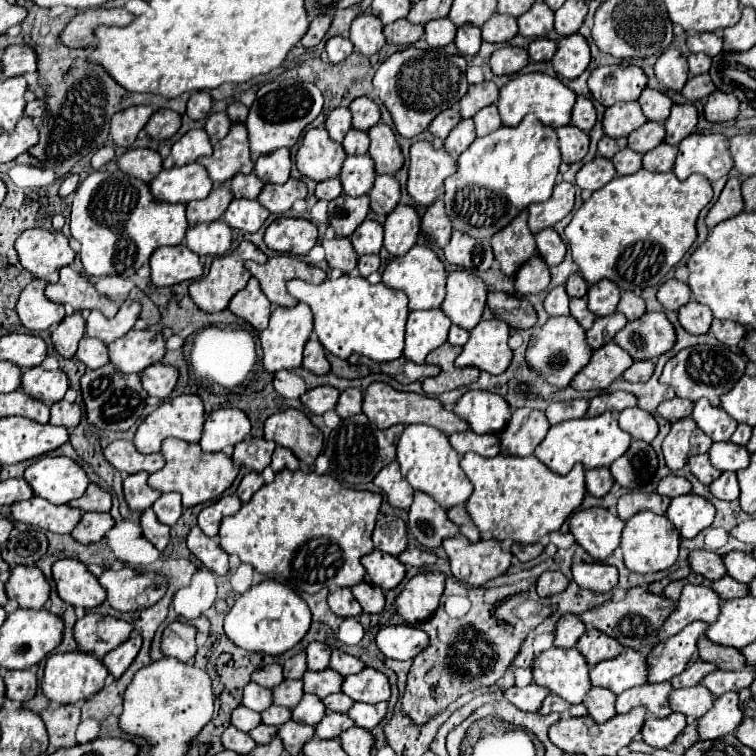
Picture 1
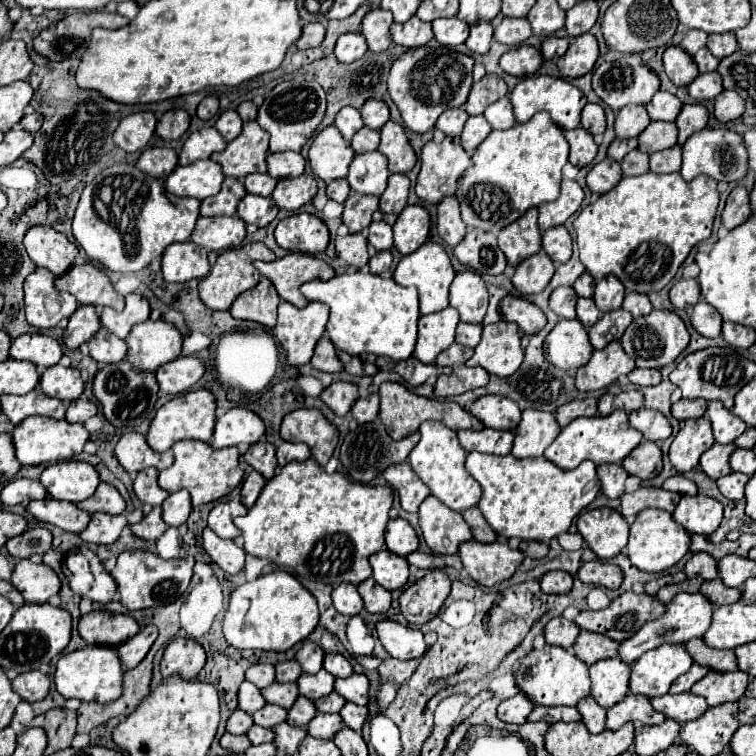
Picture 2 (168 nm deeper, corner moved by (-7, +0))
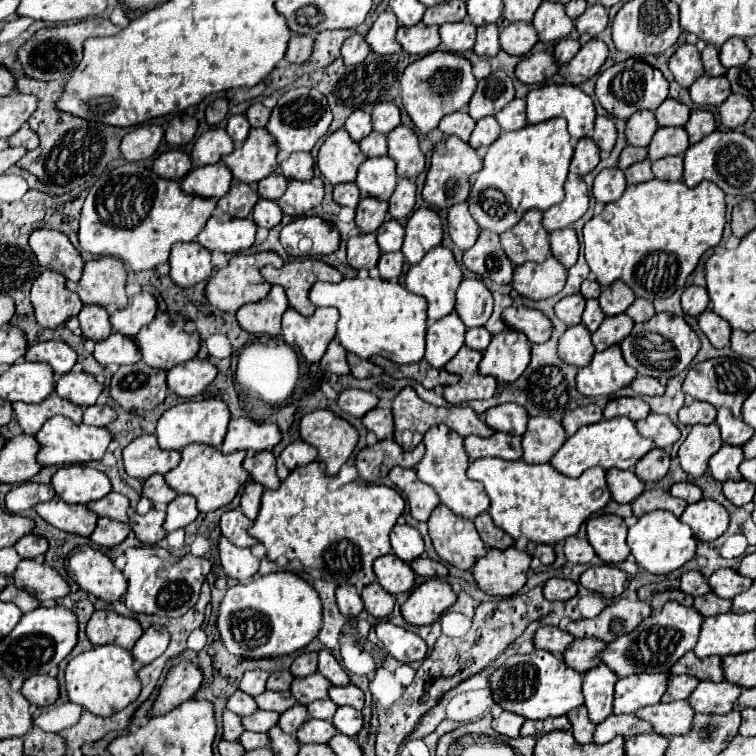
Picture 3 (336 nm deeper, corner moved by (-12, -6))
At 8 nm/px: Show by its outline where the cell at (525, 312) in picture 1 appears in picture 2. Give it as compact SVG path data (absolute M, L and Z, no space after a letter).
M507 295L499 303L499 313L501 313L501 317L505 321L517 323L521 333L525 333L525 335L539 333L545 327L545 323L547 323L545 313L537 305L533 305L531 301L523 299L523 297Z

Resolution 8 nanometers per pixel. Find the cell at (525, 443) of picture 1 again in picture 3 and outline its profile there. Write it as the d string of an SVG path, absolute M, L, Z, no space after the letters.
M550 417L528 419L528 429L522 435L524 461L528 463L548 463L552 455L564 445L566 431L564 427Z

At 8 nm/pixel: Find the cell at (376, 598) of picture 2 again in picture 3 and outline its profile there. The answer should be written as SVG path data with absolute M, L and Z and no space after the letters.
M370 583L362 589L362 601L366 611L376 619L388 617L394 609L394 597L388 591L384 591L378 583Z

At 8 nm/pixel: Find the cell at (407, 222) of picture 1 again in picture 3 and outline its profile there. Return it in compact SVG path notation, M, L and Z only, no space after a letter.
M422 207L406 223L402 253L408 263L420 263L422 257L442 241L442 221L434 209Z

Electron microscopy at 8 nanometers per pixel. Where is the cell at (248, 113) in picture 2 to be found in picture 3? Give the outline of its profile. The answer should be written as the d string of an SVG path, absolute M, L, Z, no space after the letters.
M254 103L248 107L246 117L252 127L266 127L268 117L270 117L270 109L266 109L262 103Z

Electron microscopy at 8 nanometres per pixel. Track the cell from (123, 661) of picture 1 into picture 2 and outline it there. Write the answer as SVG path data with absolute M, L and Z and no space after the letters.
M145 625L135 637L121 643L117 647L117 651L119 651L121 663L125 665L125 669L137 667L143 661L143 657L147 655L147 651L151 649L151 645L155 643L155 639L157 639L157 627L155 625Z

